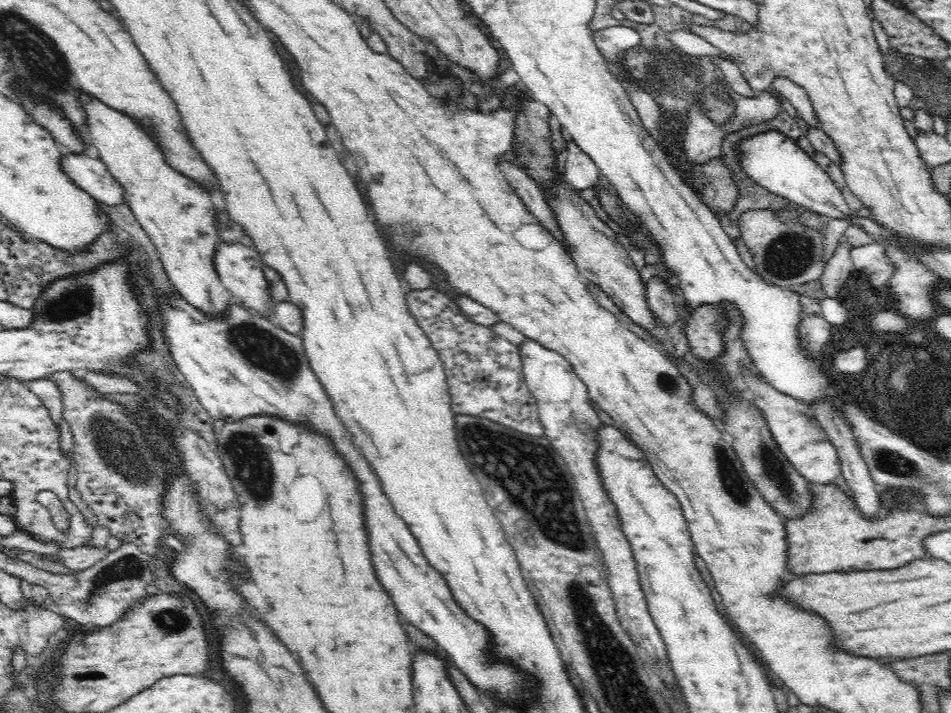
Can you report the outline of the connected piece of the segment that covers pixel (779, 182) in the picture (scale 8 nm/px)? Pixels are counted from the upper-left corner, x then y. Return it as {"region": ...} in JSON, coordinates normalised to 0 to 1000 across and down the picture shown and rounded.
{"region":[[[808,184],[799,191],[787,194],[779,202],[776,202],[774,212],[778,210],[778,224],[780,224],[780,237],[784,245],[793,251],[799,261],[808,265],[814,273],[820,273],[835,282],[835,286],[845,290],[846,295],[856,297],[865,306],[885,307],[887,311],[894,311],[898,317],[903,317],[911,324],[913,331],[919,337],[931,342],[932,339],[942,339],[942,330],[925,316],[925,313],[915,306],[902,303],[887,281],[881,262],[872,251],[868,238],[860,233],[856,224],[849,219],[848,213],[829,191],[821,185]]]}

